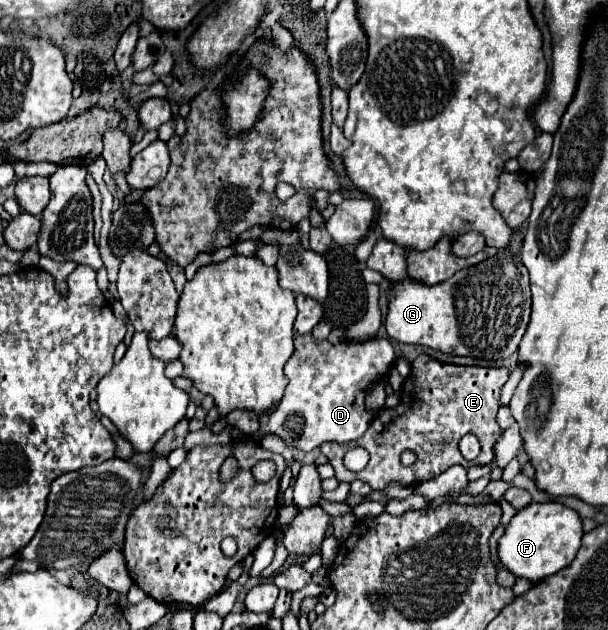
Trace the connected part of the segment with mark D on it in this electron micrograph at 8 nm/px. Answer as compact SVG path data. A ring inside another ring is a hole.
M313 335L295 337L295 353L285 363L289 385L277 409L259 419L261 427L253 435L259 441L265 433L279 435L287 445L301 451L313 451L325 441L349 443L359 439L371 425L373 415L365 409L365 395L371 383L387 375L393 365L393 347L387 339L361 343L317 341Z

